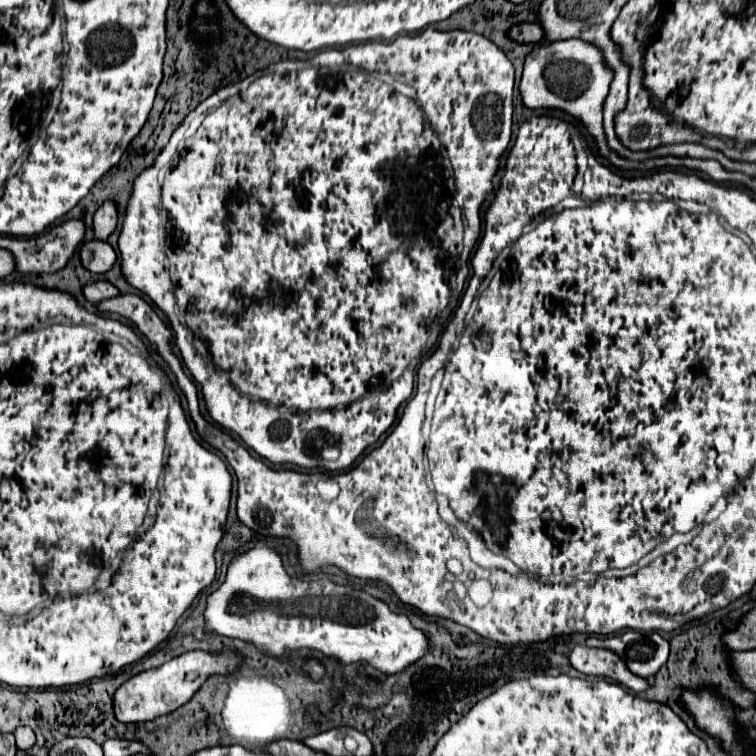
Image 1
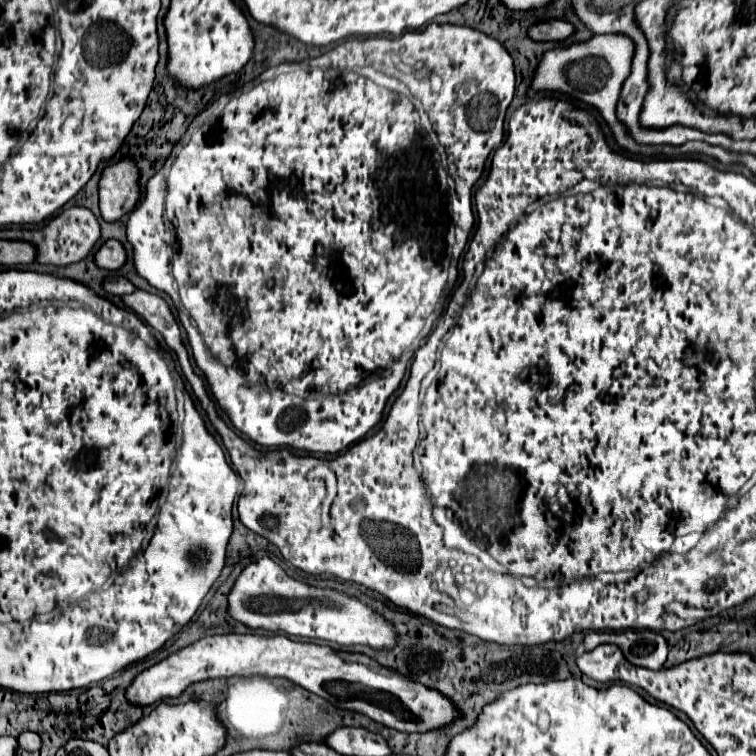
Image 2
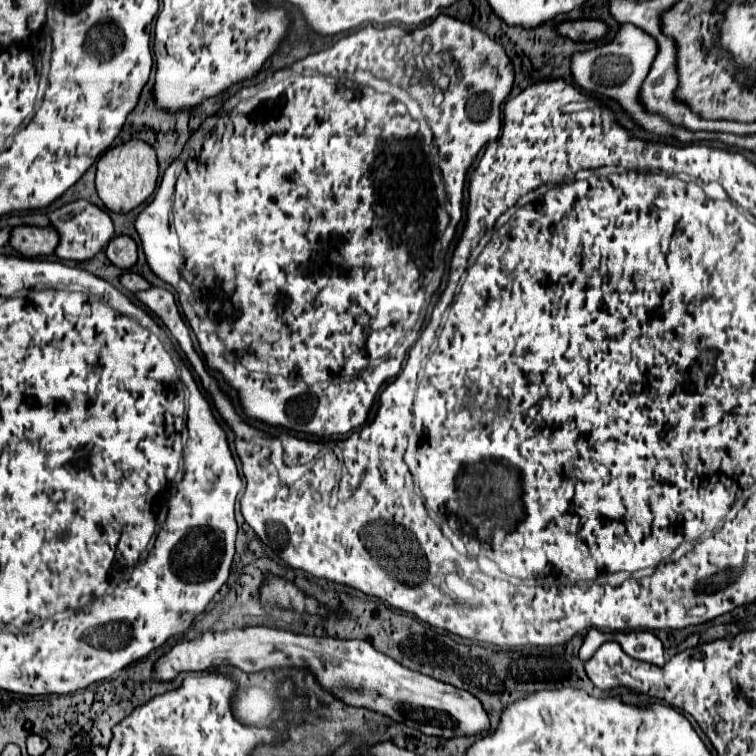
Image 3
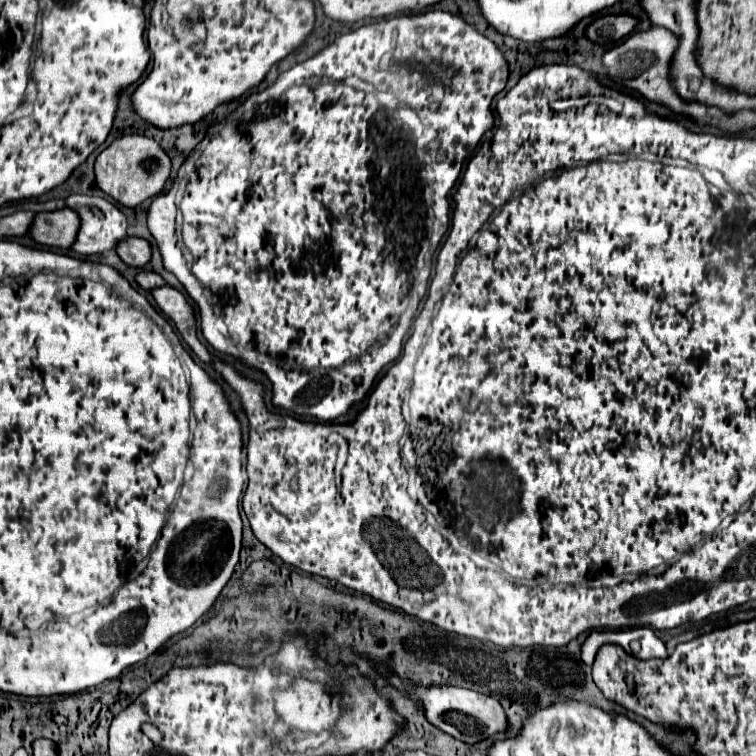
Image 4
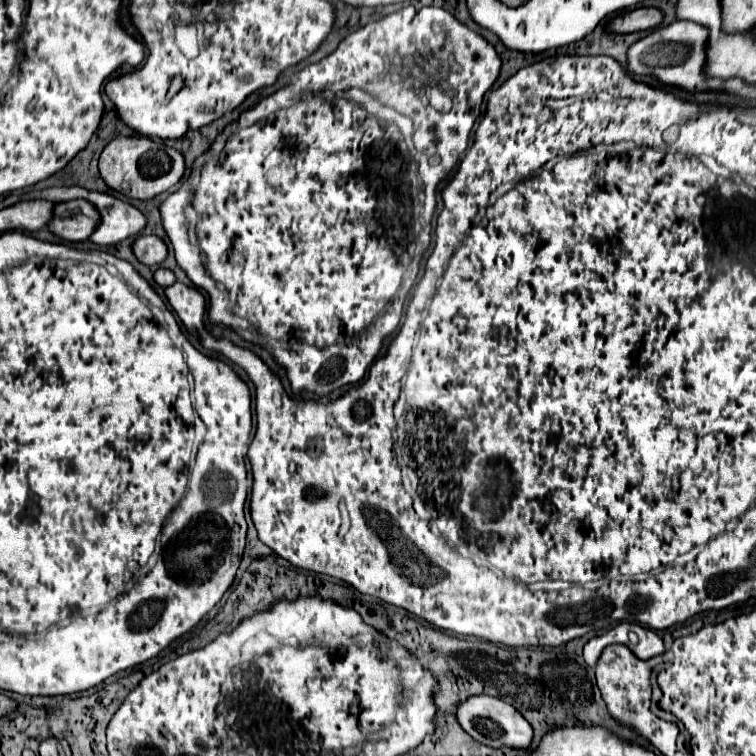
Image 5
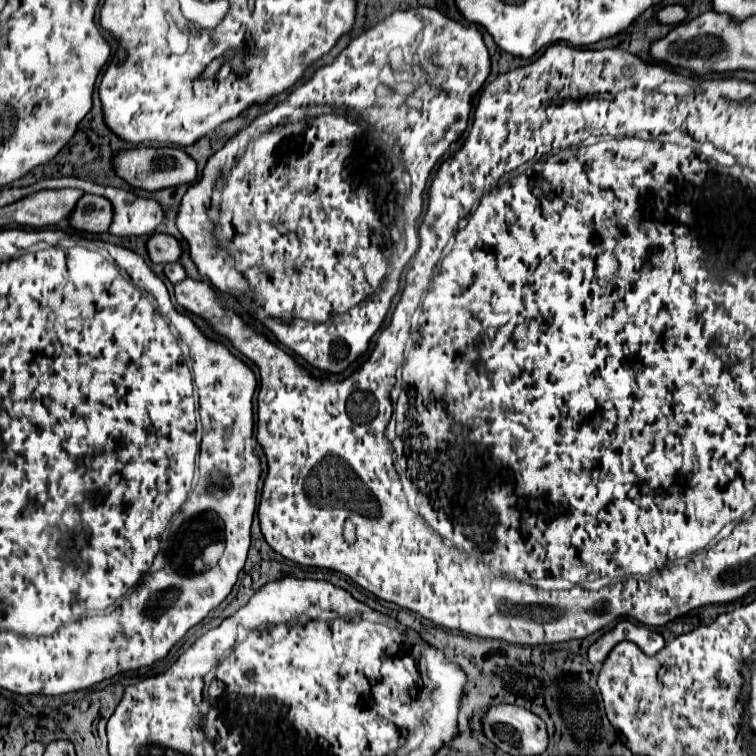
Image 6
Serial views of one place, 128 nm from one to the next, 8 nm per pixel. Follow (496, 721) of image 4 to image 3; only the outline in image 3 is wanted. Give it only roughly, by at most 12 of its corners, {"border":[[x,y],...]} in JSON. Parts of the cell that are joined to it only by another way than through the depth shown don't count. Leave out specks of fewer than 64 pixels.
{"border":[[266,626],[178,642],[154,670],[304,666],[350,706],[428,736],[490,730],[468,690],[366,640]]}

